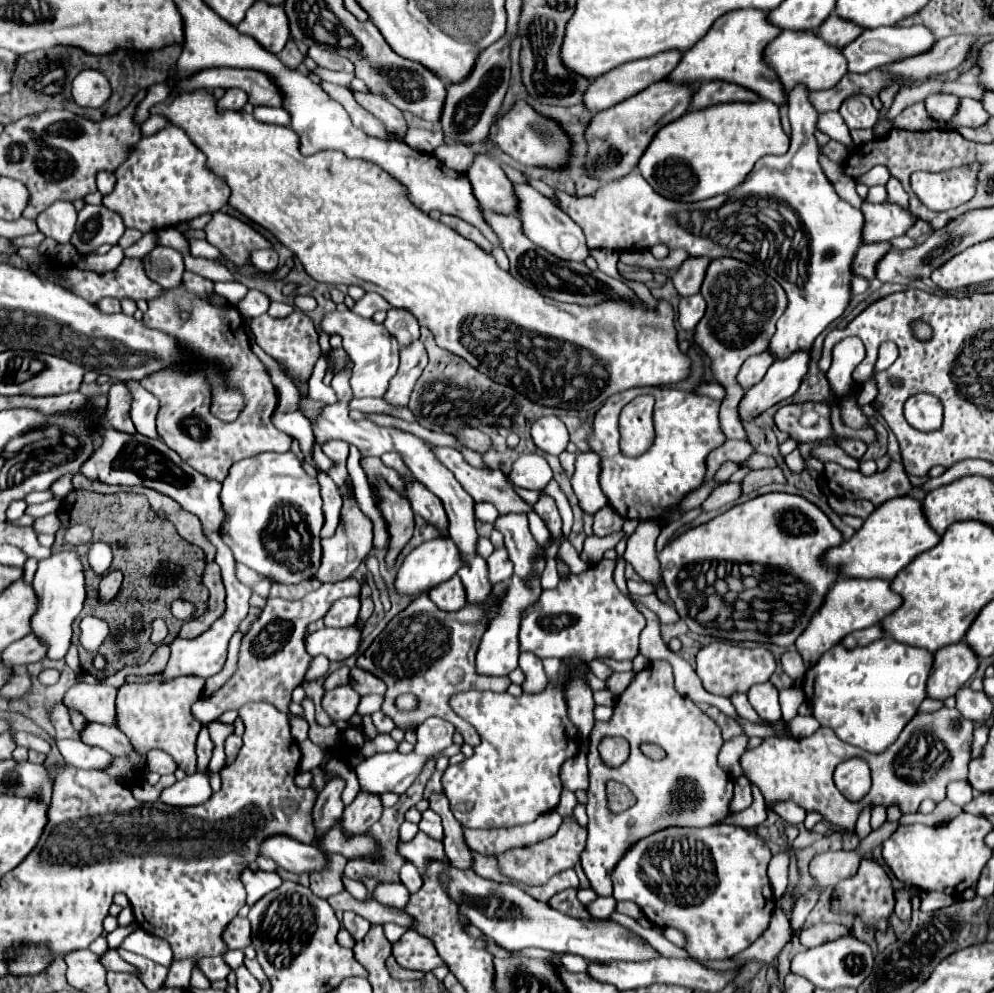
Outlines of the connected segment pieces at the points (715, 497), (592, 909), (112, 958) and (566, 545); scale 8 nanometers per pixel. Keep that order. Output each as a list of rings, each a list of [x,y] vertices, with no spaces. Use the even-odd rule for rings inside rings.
[[[727,483],[727,485],[721,485],[717,487],[701,505],[701,511],[713,511],[713,509],[719,509],[723,507],[725,503],[731,503],[739,497],[739,485],[737,483]]]
[[[599,897],[593,903],[589,903],[587,909],[589,909],[589,913],[593,913],[593,917],[599,917],[599,919],[603,917],[605,919],[615,911],[615,905],[617,905],[615,897]]]
[[[115,949],[107,951],[99,961],[105,965],[105,969],[107,969],[107,971],[127,971],[127,973],[137,975],[137,967],[129,965],[127,961],[123,961]]]
[[[563,541],[561,549],[559,549],[559,559],[563,561],[563,565],[569,567],[571,573],[581,573],[581,571],[585,571],[585,569],[589,567],[589,565],[585,565],[585,563],[581,561],[579,553],[573,549],[573,545],[571,545],[569,541]]]

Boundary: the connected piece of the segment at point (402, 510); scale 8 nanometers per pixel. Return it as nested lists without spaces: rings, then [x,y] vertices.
[[[381,485],[381,513],[387,521],[389,529],[389,547],[387,547],[387,567],[393,565],[397,553],[405,547],[405,543],[413,535],[413,509],[407,497],[397,497],[389,485]]]

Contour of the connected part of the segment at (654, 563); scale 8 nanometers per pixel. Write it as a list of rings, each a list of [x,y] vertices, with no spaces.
[[[645,519],[639,523],[635,533],[627,539],[627,549],[625,549],[625,561],[633,565],[633,569],[645,579],[653,581],[657,597],[665,603],[667,601],[667,591],[665,587],[657,587],[659,577],[659,559],[655,553],[655,539],[659,535],[661,527],[655,519]]]

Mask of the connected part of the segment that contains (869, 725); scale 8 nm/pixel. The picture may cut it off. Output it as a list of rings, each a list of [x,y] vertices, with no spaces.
[[[891,637],[855,649],[837,645],[807,671],[803,691],[813,707],[813,717],[821,725],[833,729],[849,745],[881,753],[897,739],[925,699],[925,681],[931,665],[933,655],[929,651]]]

